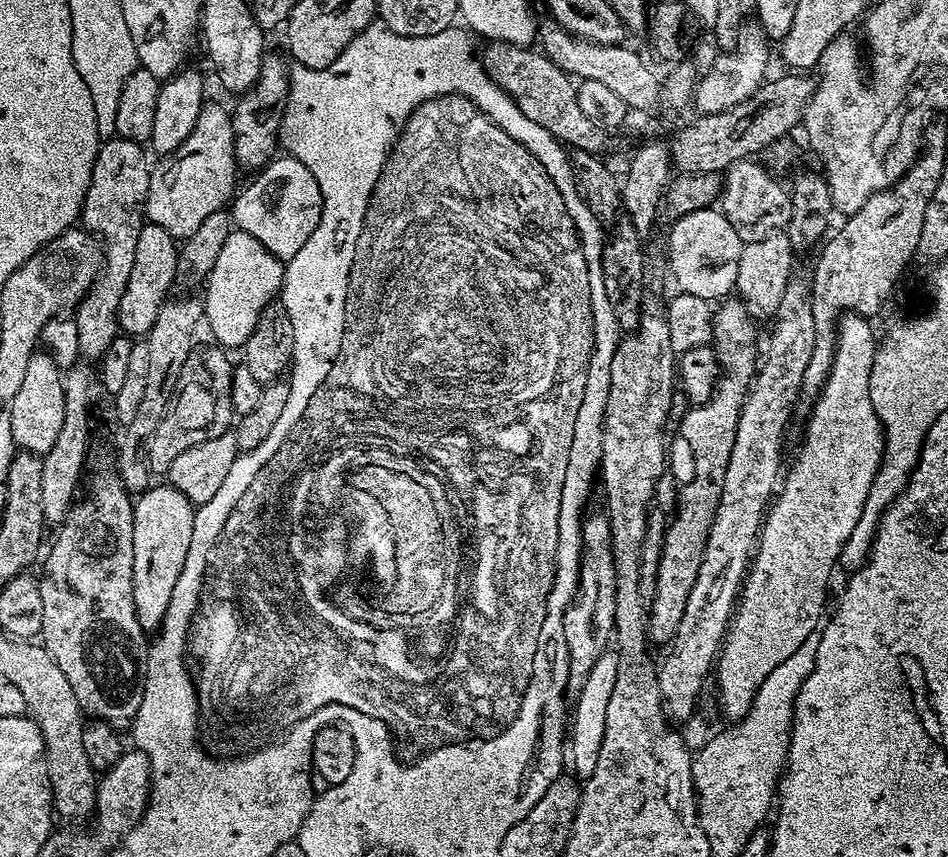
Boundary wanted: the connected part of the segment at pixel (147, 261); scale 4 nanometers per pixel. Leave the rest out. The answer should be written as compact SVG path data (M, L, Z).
M145 222L138 234L138 247L134 250L134 266L130 269L130 282L118 306L118 324L125 333L146 334L158 318L158 310L169 299L172 283L178 277L178 241L166 234L162 226Z

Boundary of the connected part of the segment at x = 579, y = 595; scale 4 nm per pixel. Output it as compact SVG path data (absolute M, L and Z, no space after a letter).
M607 515L590 516L582 524L582 551L578 561L576 595L572 597L572 607L564 612L568 675L572 678L583 678L588 675L594 662L610 648L610 641L616 631L616 574L612 557L612 531L608 525Z

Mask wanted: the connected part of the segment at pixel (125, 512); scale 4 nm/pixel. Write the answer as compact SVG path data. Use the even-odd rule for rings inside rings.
M115 471L96 472L88 480L88 493L84 497L77 499L72 504L62 524L59 525L60 533L56 536L56 541L52 544L52 549L43 557L44 573L38 576L39 588L42 596L42 624L39 632L39 639L42 646L50 654L50 658L54 658L54 662L58 662L62 674L66 674L66 682L70 682L70 686L74 690L74 698L78 698L78 706L85 717L91 718L93 721L104 721L109 727L115 730L127 729L131 725L132 719L138 714L138 706L142 706L142 694L144 693L144 669L142 657L146 652L146 640L144 644L144 636L146 630L141 627L136 617L136 607L134 606L132 590L134 588L134 507L133 497L124 488L124 484L120 481L119 475Z

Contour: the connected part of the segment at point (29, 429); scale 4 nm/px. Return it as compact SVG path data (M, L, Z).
M44 350L34 352L26 366L18 393L8 402L14 443L21 451L43 456L52 448L64 421L65 394L62 372Z

